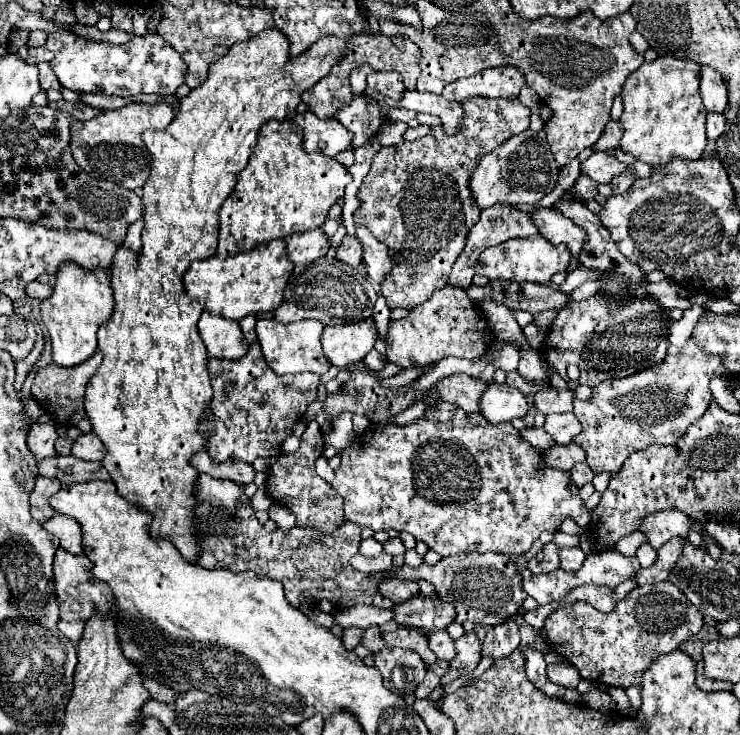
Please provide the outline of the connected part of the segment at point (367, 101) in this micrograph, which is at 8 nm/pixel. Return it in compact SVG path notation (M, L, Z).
M355 95L349 105L335 113L335 117L353 133L353 149L357 149L379 131L381 107L367 95Z

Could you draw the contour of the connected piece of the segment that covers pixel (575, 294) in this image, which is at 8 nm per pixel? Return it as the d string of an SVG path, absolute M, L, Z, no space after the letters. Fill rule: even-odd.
M588 280L569 294L569 301L582 301L588 299L598 292L599 287L600 283L598 281Z

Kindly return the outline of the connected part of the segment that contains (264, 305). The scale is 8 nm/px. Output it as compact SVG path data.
M269 241L257 245L257 249L227 257L225 261L221 261L217 255L205 261L193 261L183 277L183 285L185 293L197 299L205 311L229 321L239 321L247 315L277 309L283 301L283 291L291 271L293 263L287 259L285 241Z

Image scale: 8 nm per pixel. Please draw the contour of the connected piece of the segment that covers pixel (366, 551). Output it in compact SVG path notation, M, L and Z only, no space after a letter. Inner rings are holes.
M363 539L359 553L365 557L379 557L383 553L383 545L377 543L375 539Z

